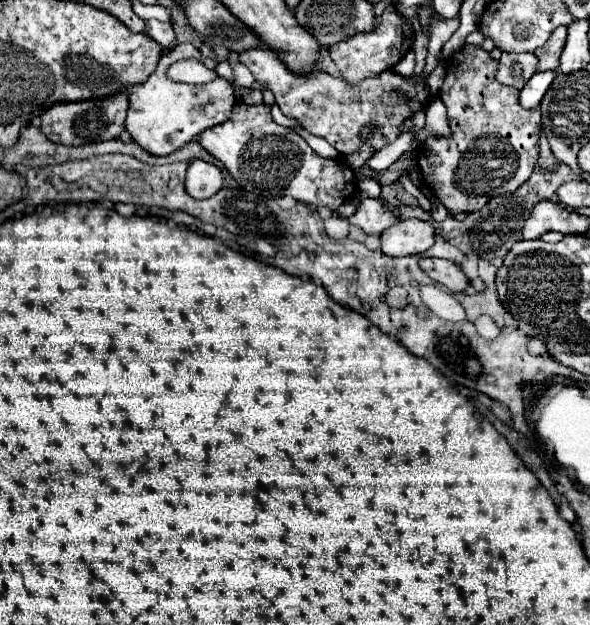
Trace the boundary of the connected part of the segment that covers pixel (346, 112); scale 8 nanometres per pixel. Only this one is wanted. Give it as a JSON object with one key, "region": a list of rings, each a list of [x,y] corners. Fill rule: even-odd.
{"region":[[[433,18],[431,34],[429,34],[429,56],[427,56],[427,66],[425,66],[421,82],[413,82],[411,78],[403,78],[401,74],[395,74],[391,70],[379,74],[377,78],[367,78],[359,86],[347,86],[343,80],[333,78],[321,70],[309,76],[297,76],[287,70],[287,66],[279,60],[275,52],[267,48],[249,48],[247,52],[239,54],[239,62],[245,64],[253,72],[257,84],[273,92],[275,104],[281,108],[285,116],[297,118],[305,130],[309,130],[315,136],[325,138],[341,154],[351,154],[363,146],[363,142],[357,136],[363,124],[369,124],[369,122],[377,124],[377,130],[373,132],[367,144],[373,148],[383,148],[385,144],[393,142],[399,136],[403,120],[411,118],[417,110],[427,106],[427,96],[429,96],[427,76],[437,66],[439,62],[437,56],[443,44],[453,36],[457,26],[459,26],[459,18],[453,18],[453,20]]]}

